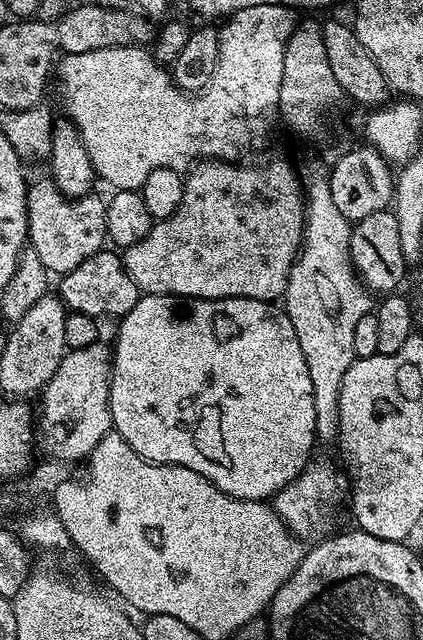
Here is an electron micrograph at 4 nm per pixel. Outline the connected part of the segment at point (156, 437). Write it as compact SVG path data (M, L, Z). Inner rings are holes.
M146 295L138 299L135 309L131 309L120 320L117 344L112 344L113 376L109 379L109 408L113 418L113 430L118 431L135 449L139 457L152 463L170 463L187 469L195 469L211 485L236 499L272 500L299 473L304 471L314 454L313 443L318 442L315 429L315 397L311 389L311 373L307 373L307 357L295 337L295 325L291 325L280 306L263 299L187 299L180 295Z

